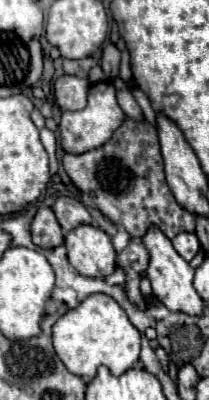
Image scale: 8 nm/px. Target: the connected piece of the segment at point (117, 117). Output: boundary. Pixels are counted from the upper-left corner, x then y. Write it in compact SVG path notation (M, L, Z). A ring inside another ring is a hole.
M100 81L100 83L92 83L90 91L88 91L88 105L80 111L64 111L62 119L60 119L60 141L62 141L62 149L64 151L72 151L72 153L84 153L88 149L100 147L102 143L106 143L110 139L110 135L120 127L120 123L124 121L124 111L120 111L118 103L116 103L116 95L114 95L114 85Z

